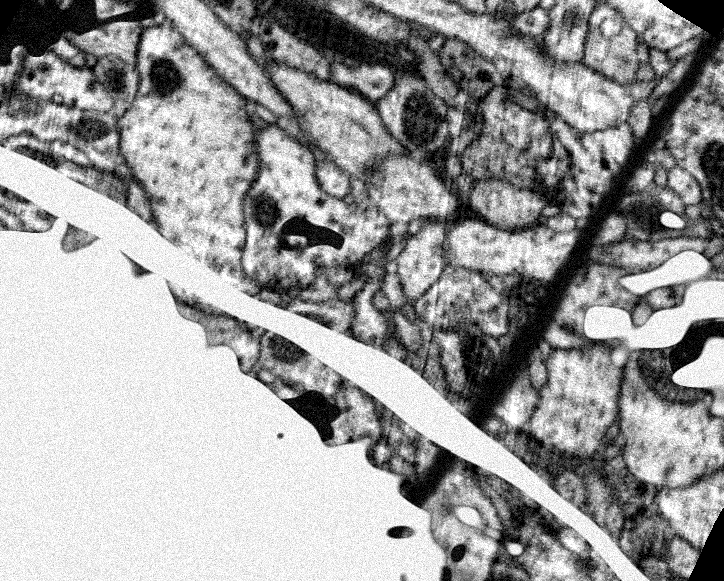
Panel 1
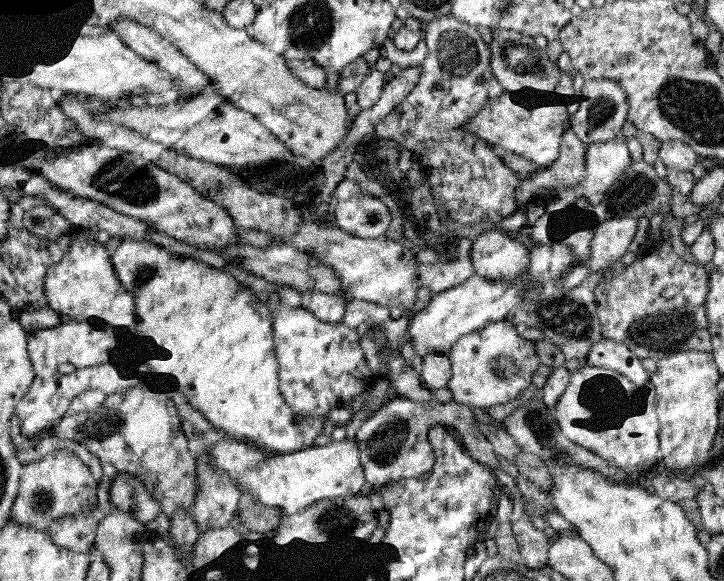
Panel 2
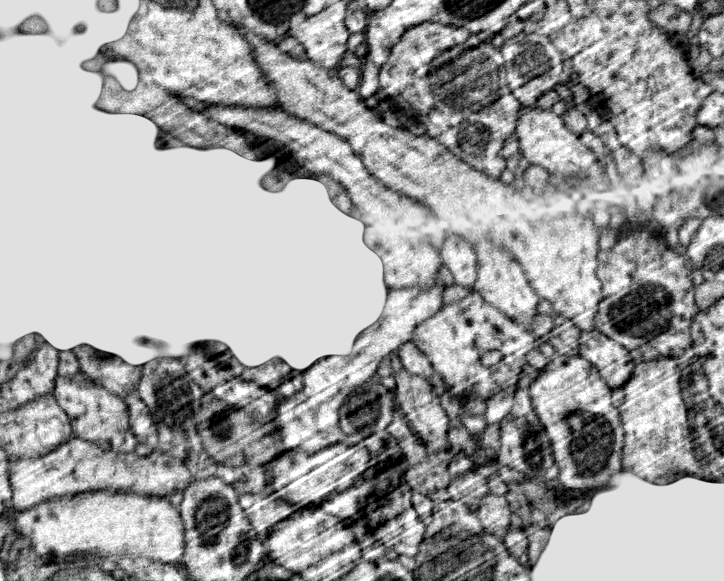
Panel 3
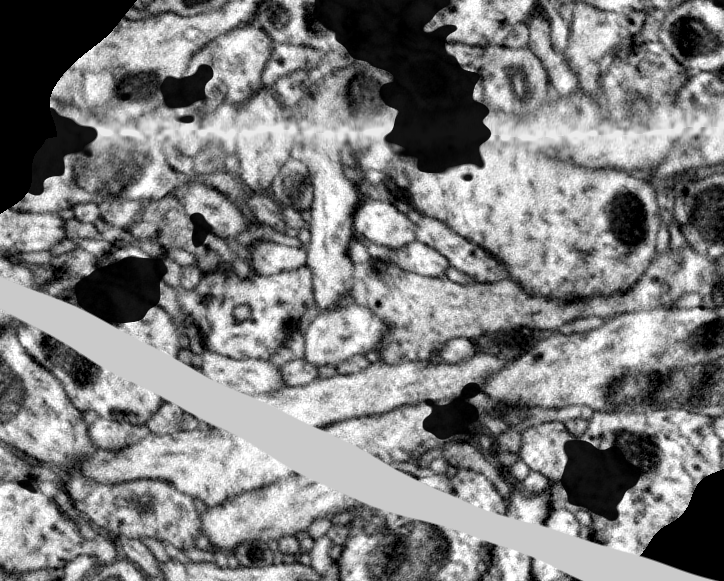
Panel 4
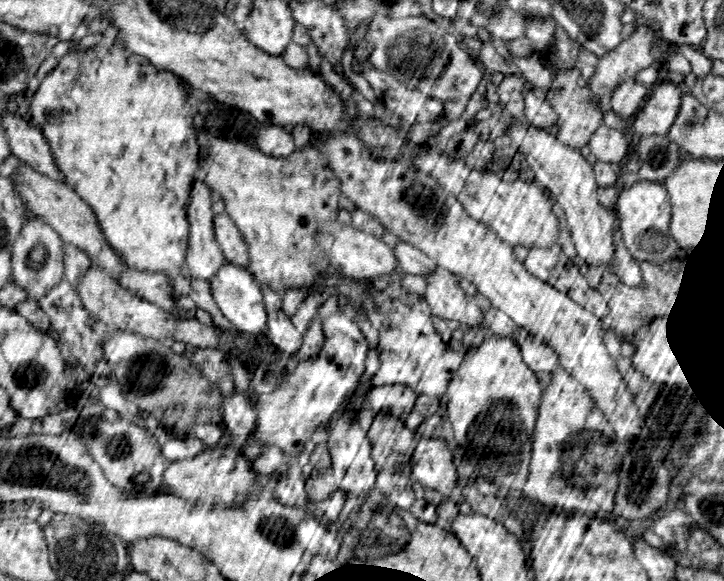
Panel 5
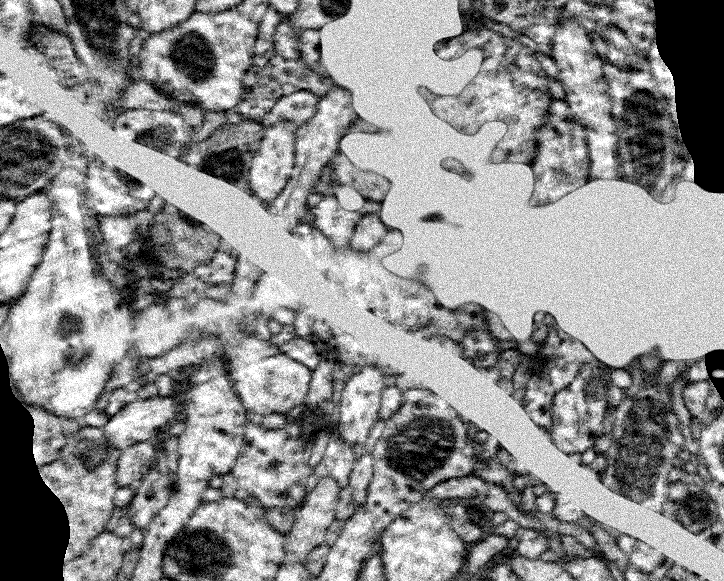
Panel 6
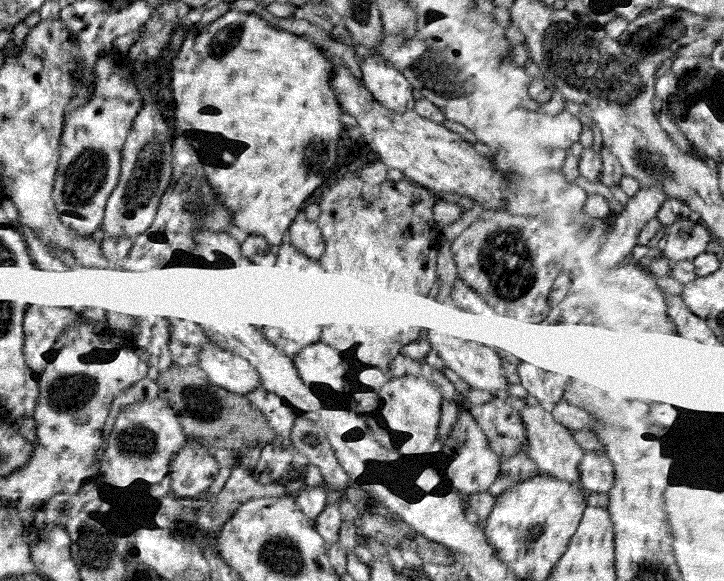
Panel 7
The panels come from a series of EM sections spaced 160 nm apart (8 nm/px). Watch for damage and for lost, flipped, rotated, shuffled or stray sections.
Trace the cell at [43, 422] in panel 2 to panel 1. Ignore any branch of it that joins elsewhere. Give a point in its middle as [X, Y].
[85, 122]

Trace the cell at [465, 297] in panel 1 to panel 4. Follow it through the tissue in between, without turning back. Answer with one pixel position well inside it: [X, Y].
[277, 305]

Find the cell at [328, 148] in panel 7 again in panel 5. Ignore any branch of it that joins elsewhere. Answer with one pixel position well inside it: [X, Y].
[121, 130]

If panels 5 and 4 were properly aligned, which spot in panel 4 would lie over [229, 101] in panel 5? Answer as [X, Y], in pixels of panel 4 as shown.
[512, 356]

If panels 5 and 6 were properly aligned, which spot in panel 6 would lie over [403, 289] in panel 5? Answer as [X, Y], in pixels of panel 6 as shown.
[342, 428]

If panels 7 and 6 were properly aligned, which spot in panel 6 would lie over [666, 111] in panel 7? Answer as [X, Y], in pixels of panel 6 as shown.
[604, 561]

